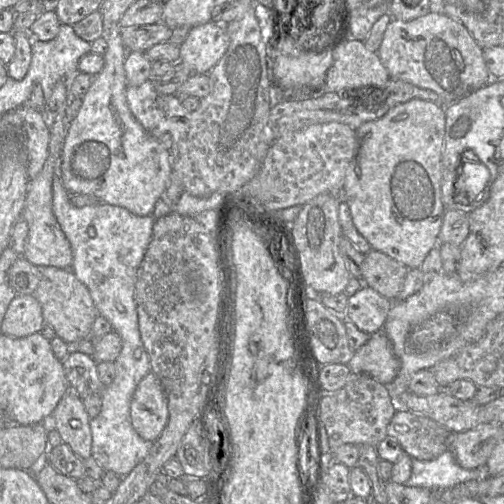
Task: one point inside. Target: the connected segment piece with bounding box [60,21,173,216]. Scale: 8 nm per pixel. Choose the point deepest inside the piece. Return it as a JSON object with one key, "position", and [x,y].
{"position":[107,153]}

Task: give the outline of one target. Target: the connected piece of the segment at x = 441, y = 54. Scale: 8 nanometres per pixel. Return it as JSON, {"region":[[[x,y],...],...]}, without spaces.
{"region":[[[429,12],[406,22],[392,19],[384,32],[377,54],[391,79],[435,92],[442,98],[443,106],[461,100],[491,80],[499,80],[492,79],[483,57],[483,49],[478,46],[467,28],[459,21],[437,13]]]}

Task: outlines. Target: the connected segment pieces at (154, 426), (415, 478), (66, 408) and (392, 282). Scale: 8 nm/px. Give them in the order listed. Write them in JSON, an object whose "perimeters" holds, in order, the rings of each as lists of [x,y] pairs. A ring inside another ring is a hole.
{"perimeters":[[[[150,371],[138,384],[130,405],[131,423],[138,435],[156,441],[168,418],[167,397],[160,379]]],[[[448,449],[431,460],[412,458],[411,475],[404,484],[426,489],[449,488],[485,476],[488,476],[485,475],[485,465],[465,469],[456,462],[452,450]]],[[[69,389],[58,402],[50,415],[50,427],[57,430],[66,443],[80,459],[92,456],[92,433],[90,418],[82,399]]],[[[371,249],[363,262],[361,280],[380,295],[398,301],[409,269],[390,256]]]]}

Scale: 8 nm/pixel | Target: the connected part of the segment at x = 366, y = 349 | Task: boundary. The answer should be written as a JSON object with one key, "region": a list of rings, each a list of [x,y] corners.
{"region":[[[383,330],[370,335],[347,365],[352,373],[368,374],[383,385],[390,385],[399,370],[399,360]]]}

